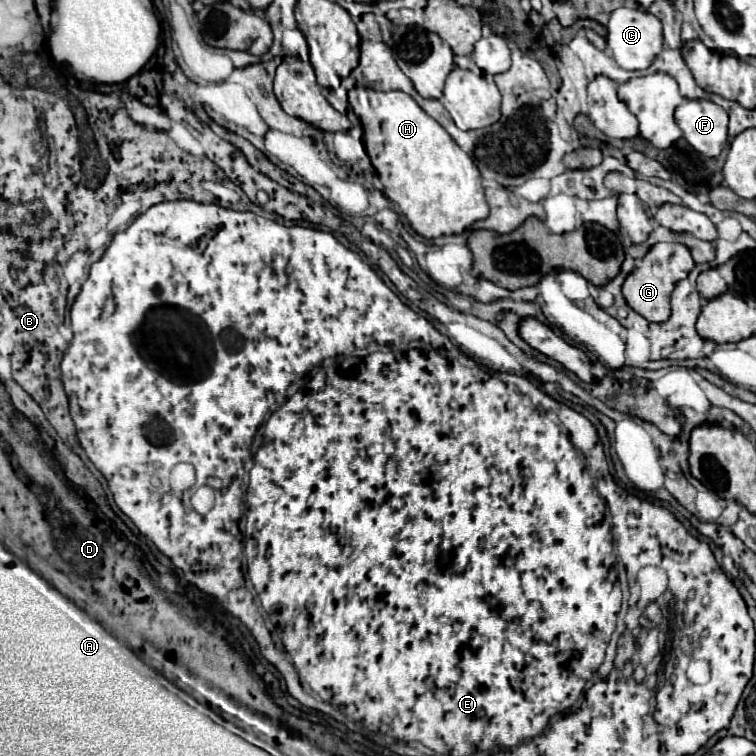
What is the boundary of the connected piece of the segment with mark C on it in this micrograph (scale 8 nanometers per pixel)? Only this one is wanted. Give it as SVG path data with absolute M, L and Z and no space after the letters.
M618 8L610 14L606 28L608 48L612 50L612 56L618 66L622 66L624 70L646 70L662 50L662 22L646 10Z

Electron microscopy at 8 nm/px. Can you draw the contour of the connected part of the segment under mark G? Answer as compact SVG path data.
M654 244L648 254L642 258L640 268L634 268L624 284L622 294L628 302L628 306L644 316L650 322L666 322L670 318L670 294L678 280L686 278L688 272L694 268L694 260L690 256L690 250L684 244Z

